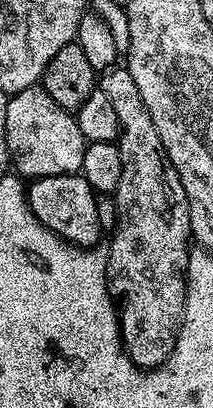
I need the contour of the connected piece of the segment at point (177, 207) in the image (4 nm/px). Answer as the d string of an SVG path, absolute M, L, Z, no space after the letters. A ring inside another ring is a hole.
M126 65L107 68L97 79L97 90L109 97L119 122L119 152L121 153L121 181L113 196L119 216L114 231L110 232L111 248L106 248L107 285L117 303L119 316L119 334L128 357L144 369L161 367L173 353L179 330L183 324L183 311L187 308L189 298L189 268L187 256L193 243L189 205L185 189L177 177L177 169L165 153L161 133L153 125L145 101L141 101L141 92L133 81Z

